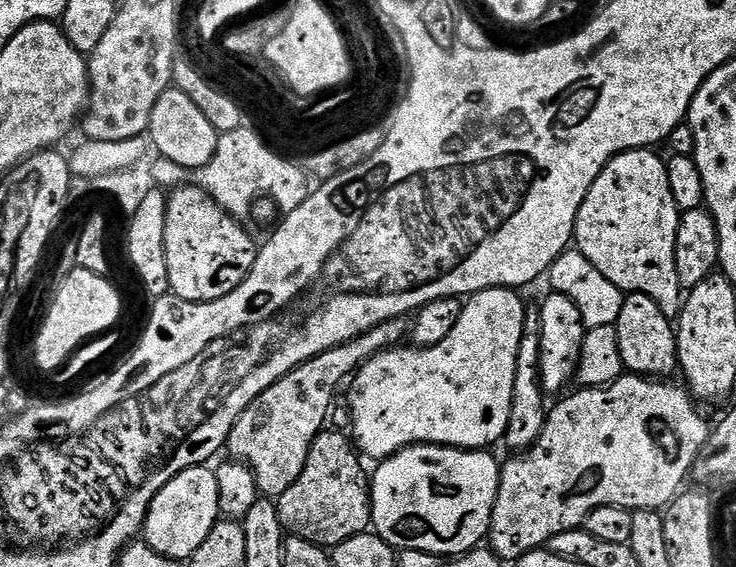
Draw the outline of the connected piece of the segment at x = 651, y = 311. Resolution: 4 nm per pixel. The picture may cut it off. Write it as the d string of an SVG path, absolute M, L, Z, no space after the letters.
M630 292L623 297L620 313L614 325L618 334L618 350L629 373L649 378L667 377L667 372L676 372L678 353L676 351L676 329L673 321L662 314L658 302L641 292Z

